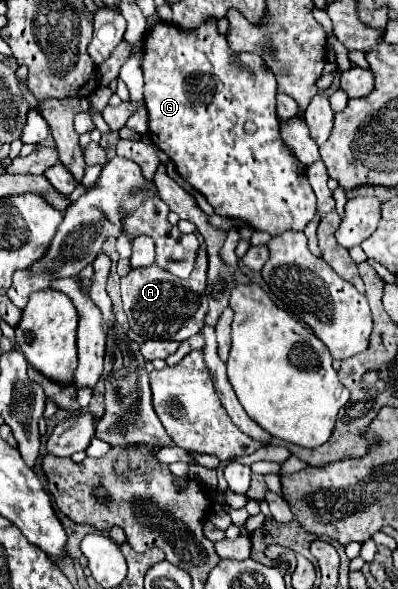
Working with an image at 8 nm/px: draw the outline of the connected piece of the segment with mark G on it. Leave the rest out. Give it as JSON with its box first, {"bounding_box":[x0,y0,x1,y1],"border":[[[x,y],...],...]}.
{"bounding_box":[141,17,315,237],"border":[[[209,17],[195,29],[181,29],[171,21],[153,25],[143,41],[141,69],[145,77],[145,103],[149,113],[149,139],[175,163],[177,173],[189,181],[217,211],[217,215],[245,219],[273,237],[285,229],[303,231],[315,217],[315,193],[307,179],[297,175],[297,159],[289,155],[279,135],[275,115],[275,77],[257,53],[239,53],[243,67],[231,63],[233,51],[217,31],[217,19]]]}

